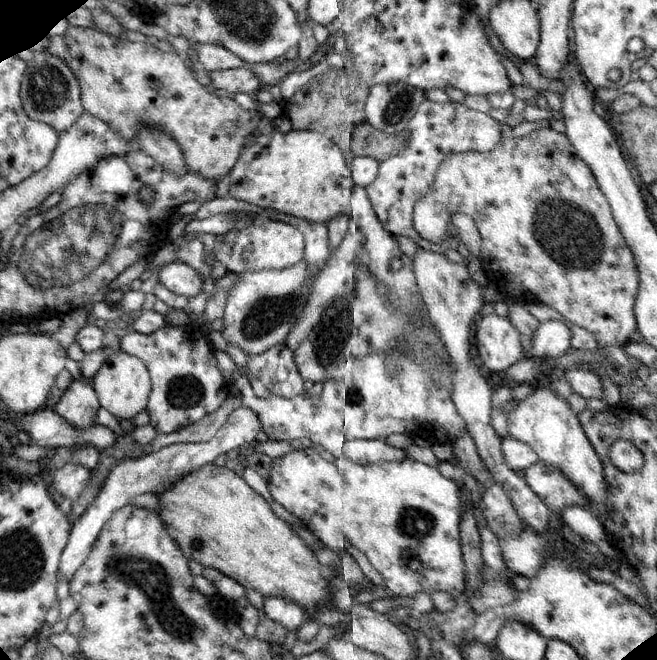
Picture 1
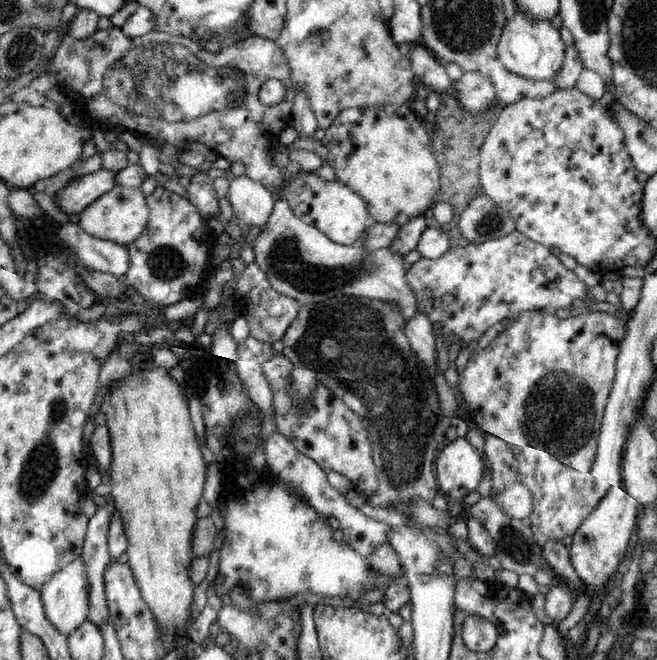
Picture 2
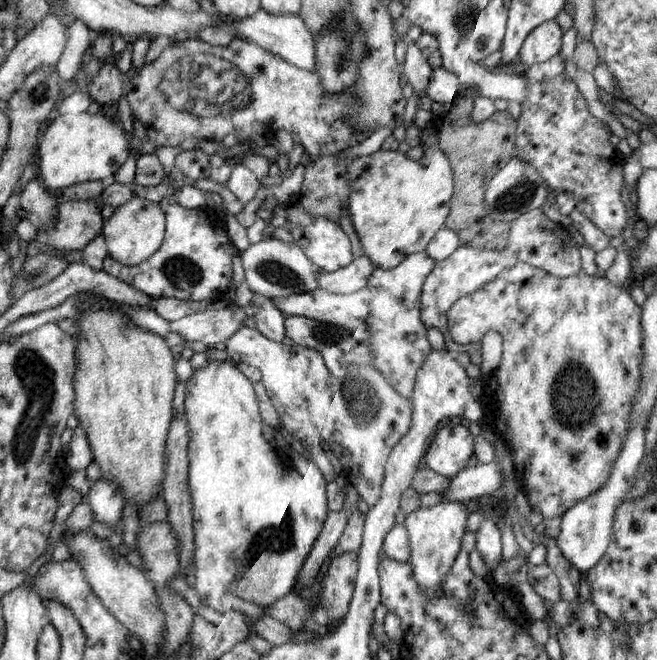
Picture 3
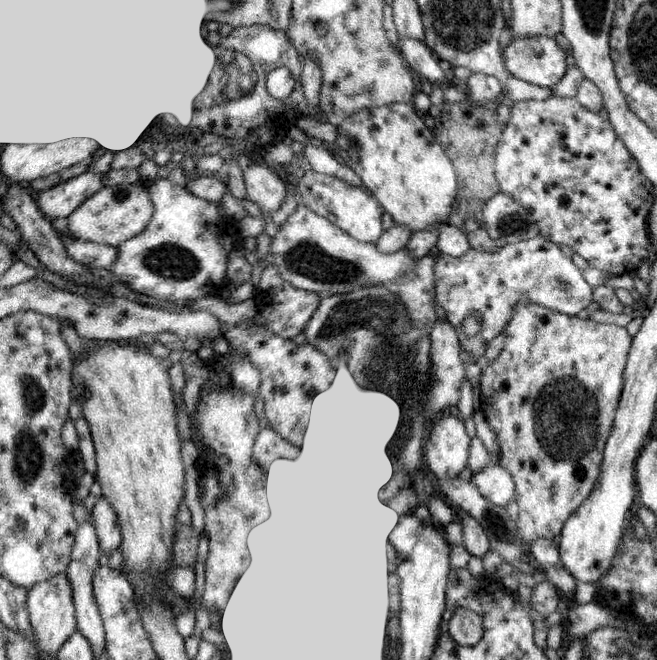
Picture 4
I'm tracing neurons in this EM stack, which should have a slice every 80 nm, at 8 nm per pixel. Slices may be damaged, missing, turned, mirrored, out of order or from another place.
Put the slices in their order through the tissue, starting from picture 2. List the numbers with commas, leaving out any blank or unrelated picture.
2, 4, 1, 3

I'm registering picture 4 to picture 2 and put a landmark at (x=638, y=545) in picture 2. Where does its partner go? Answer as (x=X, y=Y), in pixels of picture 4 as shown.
(x=628, y=539)

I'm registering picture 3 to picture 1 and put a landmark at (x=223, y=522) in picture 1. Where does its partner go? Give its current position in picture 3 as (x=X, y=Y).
(x=128, y=397)

